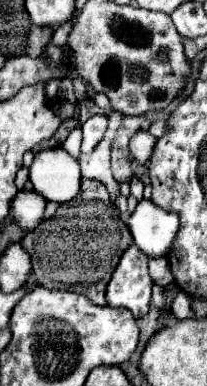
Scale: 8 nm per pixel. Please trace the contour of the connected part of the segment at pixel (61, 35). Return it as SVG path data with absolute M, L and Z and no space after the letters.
M71 22L67 24L61 24L61 26L57 26L55 28L55 32L53 32L53 44L57 44L57 46L65 46L67 44L67 36L69 36L69 32L71 32Z

